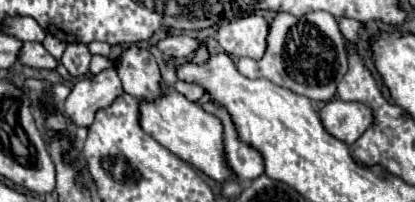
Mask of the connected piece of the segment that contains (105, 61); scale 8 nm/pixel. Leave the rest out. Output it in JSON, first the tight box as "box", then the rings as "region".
{"box":[90,56,116,74],"region":[[[92,56],[92,62],[90,62],[90,72],[92,74],[100,74],[102,70],[106,70],[106,68],[114,68],[116,64],[108,58],[108,56]]]}

